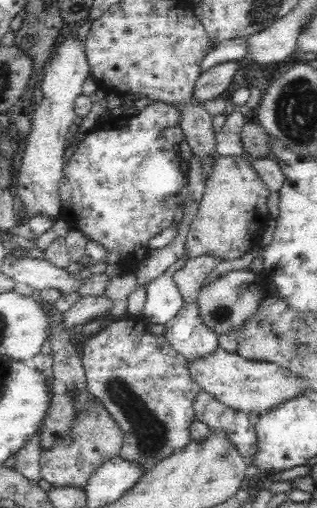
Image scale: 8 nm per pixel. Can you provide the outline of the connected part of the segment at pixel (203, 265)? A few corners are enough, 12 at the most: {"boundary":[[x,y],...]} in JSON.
{"boundary":[[198,256],[174,274],[184,306],[198,302],[202,282],[222,258]]}

